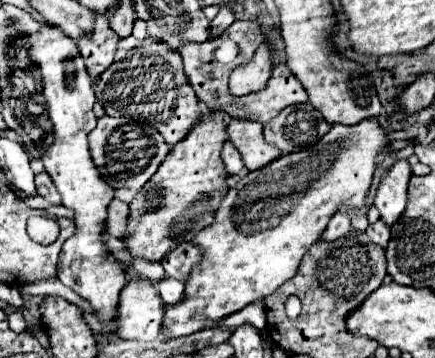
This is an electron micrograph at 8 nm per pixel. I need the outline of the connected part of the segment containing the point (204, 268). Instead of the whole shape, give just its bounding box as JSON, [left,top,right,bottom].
[163,119,387,339]

